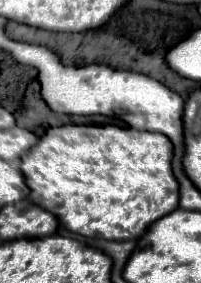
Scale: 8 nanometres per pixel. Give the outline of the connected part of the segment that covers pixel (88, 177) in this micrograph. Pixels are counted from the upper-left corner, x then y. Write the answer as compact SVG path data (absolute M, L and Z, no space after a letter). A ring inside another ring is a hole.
M55 126L41 138L39 146L21 158L19 170L27 178L31 190L29 200L57 216L59 224L69 232L87 238L105 240L137 240L151 222L173 212L179 206L179 184L171 174L171 142L159 132L141 132L119 126Z

